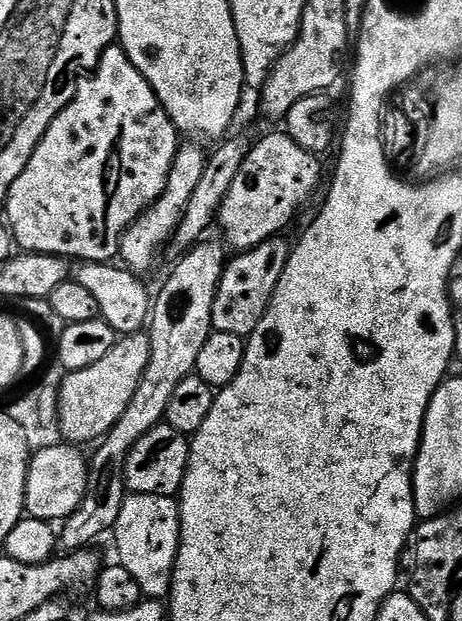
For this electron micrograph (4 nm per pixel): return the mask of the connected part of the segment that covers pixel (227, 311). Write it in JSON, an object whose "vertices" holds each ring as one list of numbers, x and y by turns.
{"vertices":[[274,237,263,241,258,247,252,247,250,251,234,254,234,259,232,256,226,262,214,299,213,331,249,336,259,325,263,313,267,313,279,285,279,277,283,277,290,250,291,243,285,237]]}

